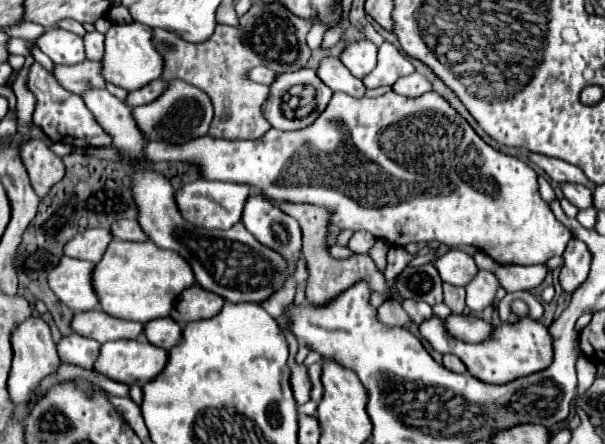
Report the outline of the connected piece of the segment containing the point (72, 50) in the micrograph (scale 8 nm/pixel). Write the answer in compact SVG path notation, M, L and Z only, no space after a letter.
M48 29L36 45L40 51L44 51L56 65L78 65L84 57L84 45L82 37L64 31L64 29Z

